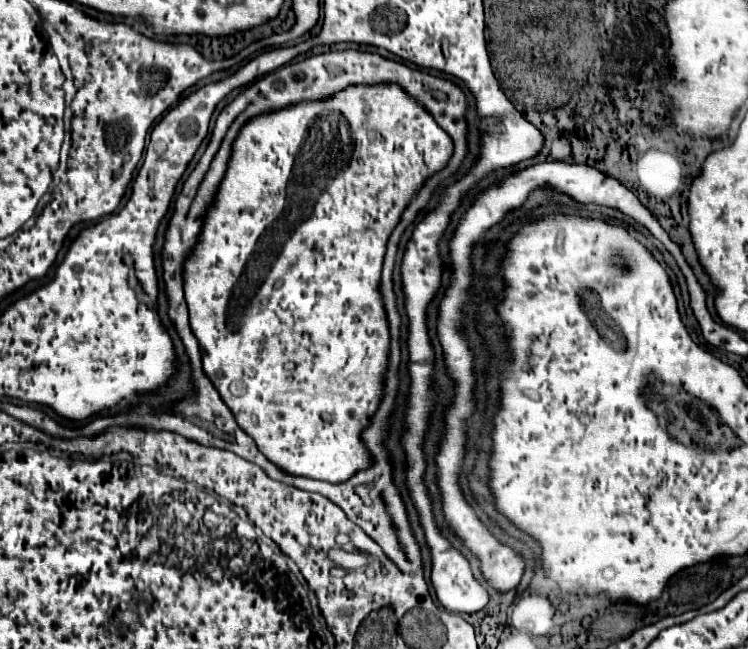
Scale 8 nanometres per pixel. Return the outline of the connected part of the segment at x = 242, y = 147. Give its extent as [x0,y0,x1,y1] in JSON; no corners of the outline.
[184,85,452,483]

